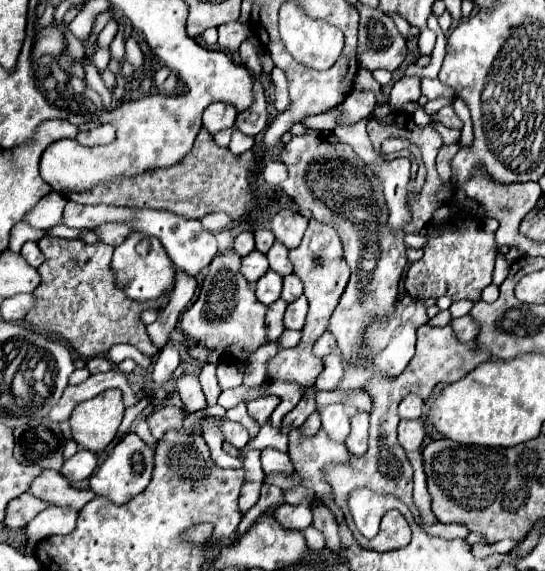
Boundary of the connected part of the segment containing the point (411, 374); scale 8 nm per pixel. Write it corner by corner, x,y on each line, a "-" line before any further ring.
425,324
417,330
416,354
414,354
412,362
406,366
406,370
396,378
380,378
380,374
376,374
376,378
372,378
372,382
368,382
368,386
364,388
364,392
372,400
368,452
364,456
352,456
346,464
332,464
332,466
324,468
324,478
328,478
328,484
332,486
332,498
334,498
336,506
340,508
340,512
344,514
348,528
352,530
352,534
360,546
372,548
372,542
368,542
357,530
353,518
350,518
348,504
346,504
348,494
358,486
368,486
376,492
384,492
384,494
392,494
392,496
400,498
404,504
408,504
416,522
422,526
418,508
412,502
412,484
414,484
412,472
414,470
412,470
410,460
406,458
404,448
398,446
398,440
396,440
396,426
400,422
398,404
402,402
402,398
412,392
430,392
432,394
432,390
440,382
452,384
452,382
460,380
464,374
468,374
470,370
474,370
478,364
486,362
488,358
490,358
488,354
476,352
474,342
468,342
468,344
458,342
456,336
452,334
450,326
432,328
429,324

